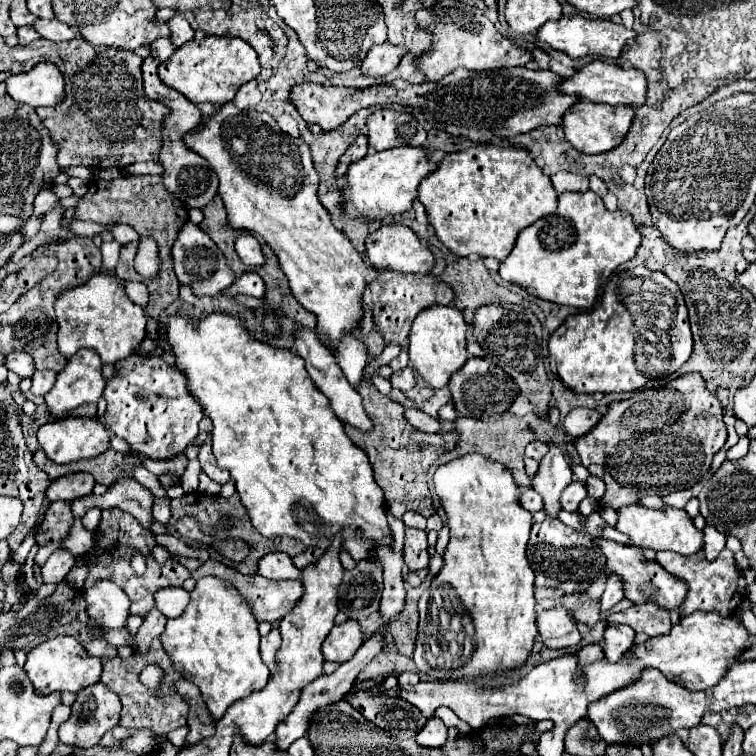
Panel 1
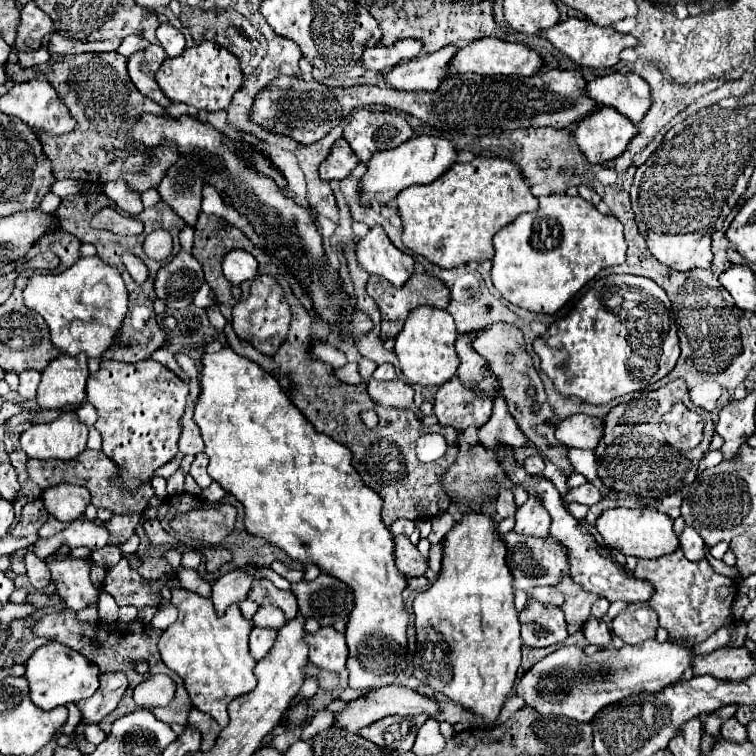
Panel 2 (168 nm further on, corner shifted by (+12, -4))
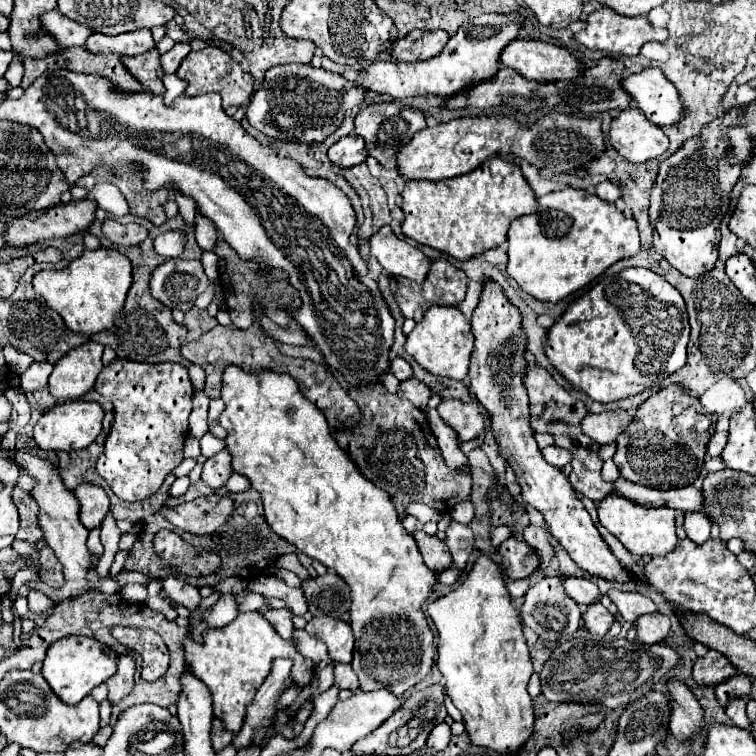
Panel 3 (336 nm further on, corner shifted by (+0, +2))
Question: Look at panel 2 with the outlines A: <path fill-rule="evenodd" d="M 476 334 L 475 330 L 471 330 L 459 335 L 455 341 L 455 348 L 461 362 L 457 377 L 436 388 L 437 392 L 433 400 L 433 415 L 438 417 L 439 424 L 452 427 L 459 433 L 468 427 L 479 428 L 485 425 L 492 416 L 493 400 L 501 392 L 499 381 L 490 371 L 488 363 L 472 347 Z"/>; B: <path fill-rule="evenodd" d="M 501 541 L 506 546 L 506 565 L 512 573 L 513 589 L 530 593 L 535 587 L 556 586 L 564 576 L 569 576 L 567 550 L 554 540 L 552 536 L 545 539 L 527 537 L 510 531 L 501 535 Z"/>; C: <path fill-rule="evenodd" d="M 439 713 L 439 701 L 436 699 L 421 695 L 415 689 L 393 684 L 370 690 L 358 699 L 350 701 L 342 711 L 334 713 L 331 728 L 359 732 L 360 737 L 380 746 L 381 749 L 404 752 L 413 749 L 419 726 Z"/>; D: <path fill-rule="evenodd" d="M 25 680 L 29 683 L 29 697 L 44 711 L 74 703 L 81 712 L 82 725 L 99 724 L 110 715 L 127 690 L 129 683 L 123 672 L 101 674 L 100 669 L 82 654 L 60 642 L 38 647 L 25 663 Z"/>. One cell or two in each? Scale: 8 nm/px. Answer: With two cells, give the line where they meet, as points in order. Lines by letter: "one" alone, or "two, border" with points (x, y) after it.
A: two, border (457, 375), (457, 378), (464, 385), (485, 394), (492, 400)
B: one
C: two, border (429, 717), (424, 714), (418, 716), (388, 715), (372, 724), (364, 726), (359, 732)
D: two, border (101, 674), (97, 689), (89, 697), (80, 699), (75, 704)

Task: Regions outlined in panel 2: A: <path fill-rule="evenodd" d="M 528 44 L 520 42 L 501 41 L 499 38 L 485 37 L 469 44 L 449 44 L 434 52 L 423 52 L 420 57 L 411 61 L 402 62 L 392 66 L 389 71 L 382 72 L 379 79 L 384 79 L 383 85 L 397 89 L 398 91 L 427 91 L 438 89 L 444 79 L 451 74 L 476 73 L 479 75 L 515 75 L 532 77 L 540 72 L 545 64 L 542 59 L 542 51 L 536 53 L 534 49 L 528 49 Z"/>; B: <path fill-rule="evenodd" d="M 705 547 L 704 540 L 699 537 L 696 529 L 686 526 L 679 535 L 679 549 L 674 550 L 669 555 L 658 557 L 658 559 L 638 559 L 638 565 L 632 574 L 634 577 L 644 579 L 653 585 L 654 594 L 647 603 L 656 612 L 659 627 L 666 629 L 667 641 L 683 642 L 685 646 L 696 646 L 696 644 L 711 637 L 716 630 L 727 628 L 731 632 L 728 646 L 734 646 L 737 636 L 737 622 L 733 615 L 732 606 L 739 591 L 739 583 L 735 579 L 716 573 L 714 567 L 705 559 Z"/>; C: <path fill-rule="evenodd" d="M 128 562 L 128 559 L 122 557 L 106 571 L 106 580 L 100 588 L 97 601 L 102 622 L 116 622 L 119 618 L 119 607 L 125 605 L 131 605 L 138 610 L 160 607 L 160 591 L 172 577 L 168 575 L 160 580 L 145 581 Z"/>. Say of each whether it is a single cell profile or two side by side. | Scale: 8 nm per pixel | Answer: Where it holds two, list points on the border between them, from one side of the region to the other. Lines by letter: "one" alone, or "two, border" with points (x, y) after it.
A: two, border (461, 45), (448, 63), (448, 70), (451, 73)
B: two, border (679, 549), (689, 560), (704, 558)
C: two, border (100, 590), (105, 590), (119, 606)

